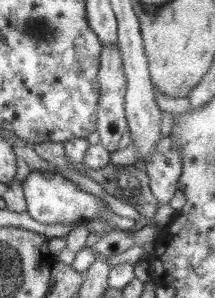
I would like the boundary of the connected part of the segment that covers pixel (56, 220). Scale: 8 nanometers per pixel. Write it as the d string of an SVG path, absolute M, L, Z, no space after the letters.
M32 170L22 182L23 194L26 201L26 212L32 216L34 221L43 225L68 225L81 224L85 221L94 221L102 218L116 225L117 230L133 230L136 221L131 218L122 217L114 213L97 196L80 189L80 187L64 177L57 171Z

